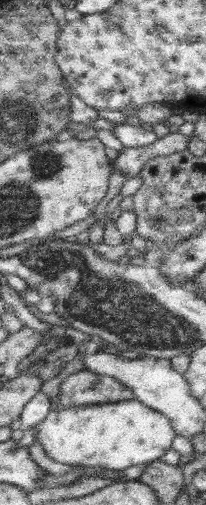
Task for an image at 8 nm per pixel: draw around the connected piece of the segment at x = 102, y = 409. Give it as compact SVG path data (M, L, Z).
M140 401L98 403L90 407L56 406L32 430L48 458L70 466L98 467L121 471L135 465L145 465L160 460L172 449L175 427L163 413Z

